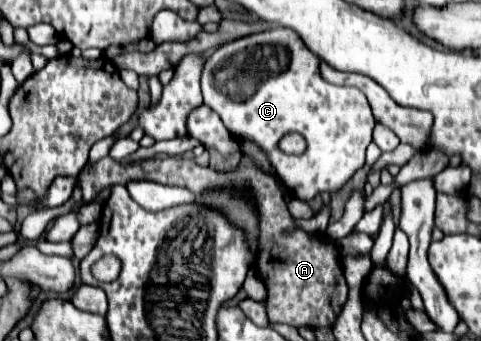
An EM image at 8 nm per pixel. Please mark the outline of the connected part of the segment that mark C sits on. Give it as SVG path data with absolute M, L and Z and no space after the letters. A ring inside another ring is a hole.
M269 28L219 46L205 60L201 72L201 92L203 104L221 116L225 128L237 140L249 138L269 154L269 160L285 182L287 190L299 200L307 202L319 192L339 190L365 164L365 148L373 141L375 126L375 118L365 94L351 86L335 86L325 82L319 74L319 58L303 46L301 38L297 38L293 30ZM287 132L299 132L307 140L305 154L287 156L277 150L277 142Z

